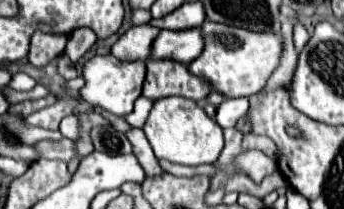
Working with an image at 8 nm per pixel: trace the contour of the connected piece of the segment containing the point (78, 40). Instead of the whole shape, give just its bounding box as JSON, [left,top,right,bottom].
[65,27,97,63]

